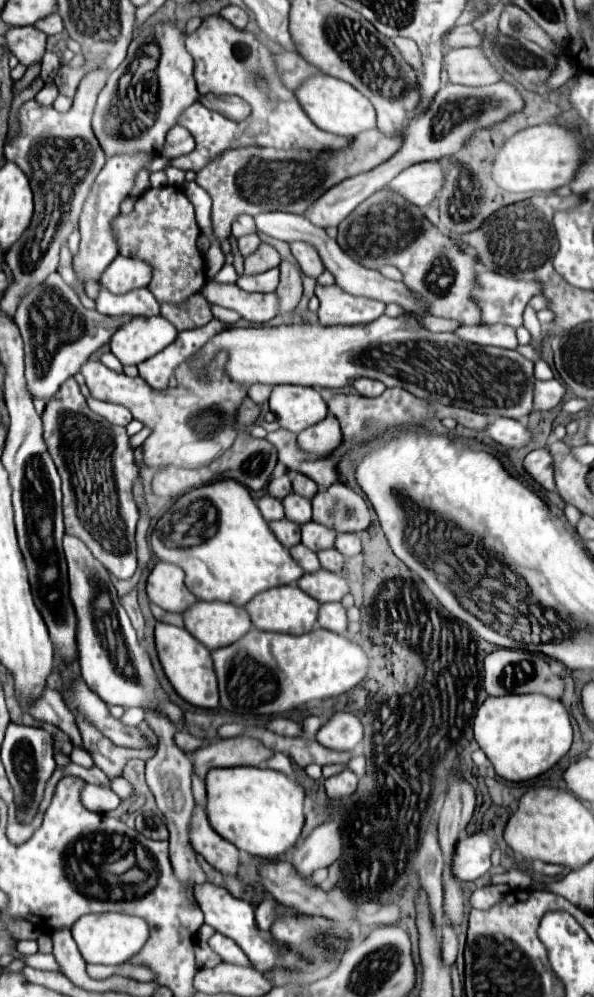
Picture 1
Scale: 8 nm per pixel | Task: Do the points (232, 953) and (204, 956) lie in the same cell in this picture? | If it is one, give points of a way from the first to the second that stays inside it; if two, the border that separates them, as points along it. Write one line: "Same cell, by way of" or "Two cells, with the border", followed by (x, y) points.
Two cells, with the border (207, 942), (209, 943), (209, 946), (215, 952), (217, 952), (217, 954), (220, 954), (222, 956), (222, 959), (224, 961)

